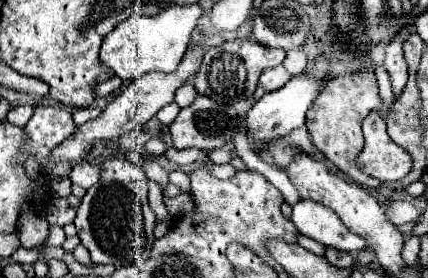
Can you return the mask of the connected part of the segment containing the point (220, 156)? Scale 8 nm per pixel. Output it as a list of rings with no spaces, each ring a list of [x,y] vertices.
[[[225,143],[225,147],[207,151],[207,155],[209,155],[209,159],[211,159],[213,163],[229,163],[229,159],[231,159],[231,151],[233,151],[233,143]]]

